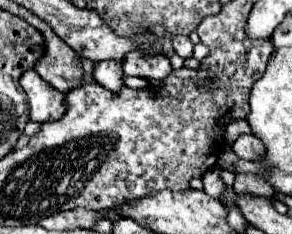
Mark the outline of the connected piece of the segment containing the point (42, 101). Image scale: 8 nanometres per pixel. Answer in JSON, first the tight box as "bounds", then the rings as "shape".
{"bounds":[20,71,64,123],"shape":[[[26,71],[20,77],[20,85],[28,97],[30,121],[48,123],[58,121],[64,115],[64,95],[42,81],[36,71]]]}

